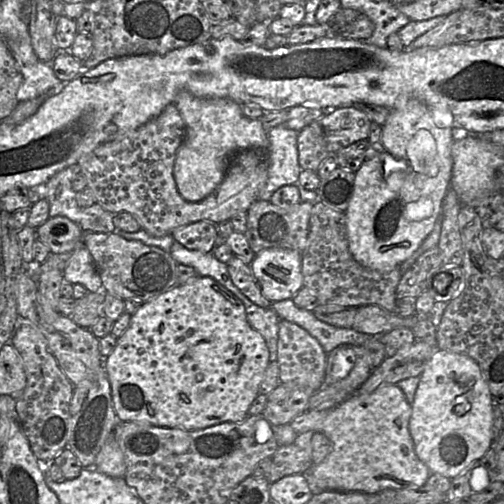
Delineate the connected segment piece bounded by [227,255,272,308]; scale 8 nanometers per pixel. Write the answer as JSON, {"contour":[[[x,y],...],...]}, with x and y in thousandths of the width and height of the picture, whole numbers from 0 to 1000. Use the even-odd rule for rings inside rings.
{"contour":[[[464,506],[452,518],[450,530],[462,562],[492,593],[522,611],[540,607],[540,599],[520,585],[496,524]]]}

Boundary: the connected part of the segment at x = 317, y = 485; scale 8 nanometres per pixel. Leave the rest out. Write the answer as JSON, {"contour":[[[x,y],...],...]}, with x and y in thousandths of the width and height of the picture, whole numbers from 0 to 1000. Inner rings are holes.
{"contour":[[[786,762],[748,770],[734,782],[700,782],[665,808],[611,813],[587,825],[575,845],[589,859],[643,859],[657,875],[657,897],[635,921],[621,921],[605,938],[621,982],[645,974],[748,978],[762,970],[829,970],[843,962],[855,937],[829,909],[812,859],[817,804]]]}

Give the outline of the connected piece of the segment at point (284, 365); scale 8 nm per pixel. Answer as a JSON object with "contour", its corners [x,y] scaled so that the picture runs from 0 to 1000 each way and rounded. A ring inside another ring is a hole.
{"contour":[[[563,633],[554,645],[550,716],[558,760],[591,758],[623,776],[639,770],[649,700],[603,651]]]}

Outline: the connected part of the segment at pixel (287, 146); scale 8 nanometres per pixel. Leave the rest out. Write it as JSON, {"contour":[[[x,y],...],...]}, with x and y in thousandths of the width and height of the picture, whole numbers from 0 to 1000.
{"contour":[[[554,248],[532,258],[534,272],[534,333],[532,351],[512,383],[512,397],[536,399],[542,383],[563,367],[591,365],[597,331],[591,319],[591,262]]]}

